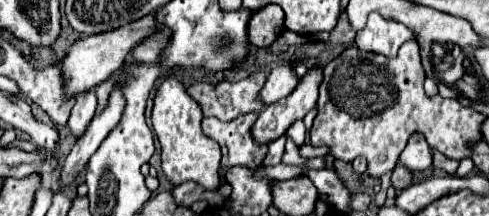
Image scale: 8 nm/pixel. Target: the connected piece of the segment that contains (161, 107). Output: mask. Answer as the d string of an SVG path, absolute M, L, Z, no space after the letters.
M174 77L164 79L156 89L154 107L152 107L152 125L162 145L162 171L174 185L180 185L184 181L194 181L206 189L218 189L220 147L216 141L212 141L202 133L200 121L202 121L202 109L186 93L186 87Z

